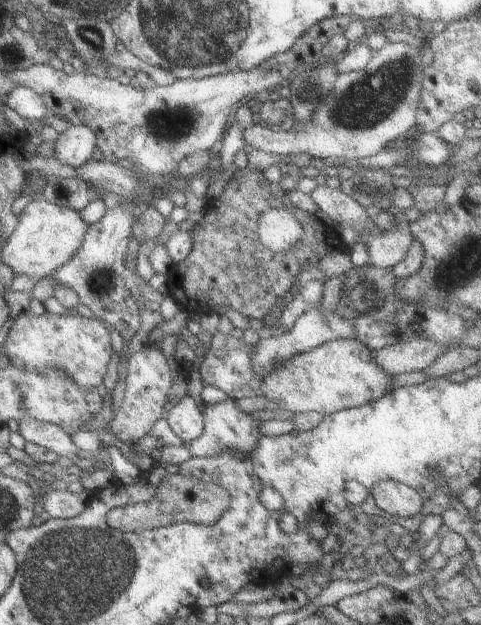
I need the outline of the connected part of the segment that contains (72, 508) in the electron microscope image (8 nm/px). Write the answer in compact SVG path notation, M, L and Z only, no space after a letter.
M84 485L77 493L62 490L43 492L37 502L37 509L42 509L50 518L70 518L83 511L88 501L90 490Z

